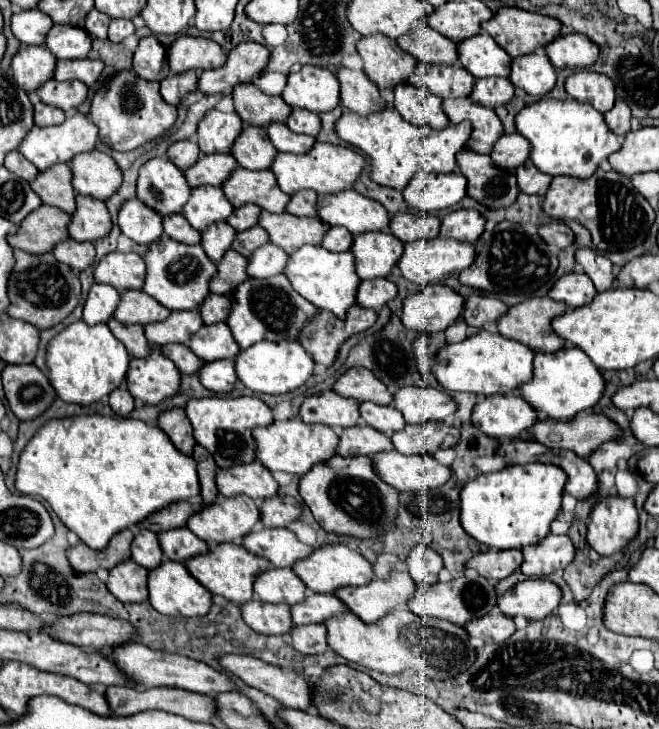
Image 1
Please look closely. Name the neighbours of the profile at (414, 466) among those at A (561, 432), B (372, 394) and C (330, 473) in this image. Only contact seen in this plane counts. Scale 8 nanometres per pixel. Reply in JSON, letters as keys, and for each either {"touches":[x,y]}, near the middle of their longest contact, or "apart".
{"A":"apart","B":"apart","C":{"touches":[381,478]}}

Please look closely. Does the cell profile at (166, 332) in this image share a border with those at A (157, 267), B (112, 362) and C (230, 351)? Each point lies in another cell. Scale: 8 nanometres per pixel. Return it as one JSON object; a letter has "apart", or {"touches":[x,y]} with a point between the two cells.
{"A":{"touches":[185,310]},"B":"apart","C":{"touches":[194,333]}}

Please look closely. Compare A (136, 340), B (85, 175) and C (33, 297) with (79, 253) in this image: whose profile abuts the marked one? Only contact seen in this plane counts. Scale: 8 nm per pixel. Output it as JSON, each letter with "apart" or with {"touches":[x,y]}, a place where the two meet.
{"A":"apart","B":"apart","C":{"touches":[63,263]}}

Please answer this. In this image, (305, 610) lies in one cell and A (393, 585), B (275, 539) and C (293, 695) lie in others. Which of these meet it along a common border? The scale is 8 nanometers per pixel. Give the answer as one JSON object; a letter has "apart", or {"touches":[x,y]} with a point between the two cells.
{"A":{"touches":[342,601]},"B":"apart","C":"apart"}

